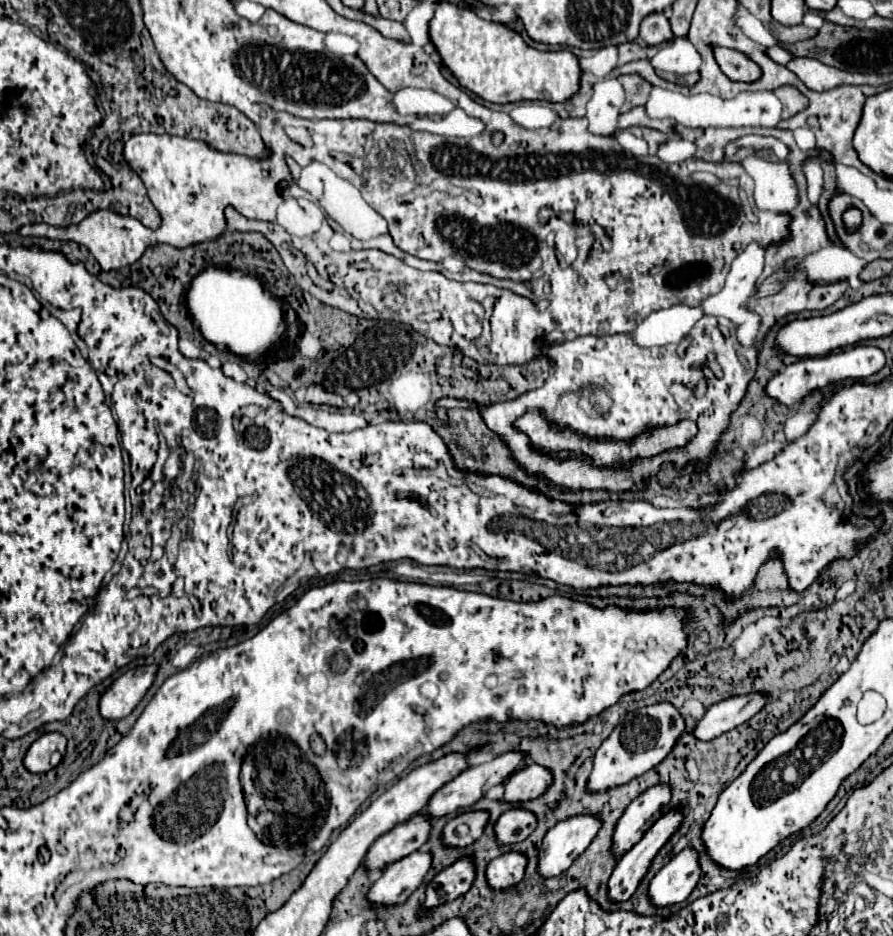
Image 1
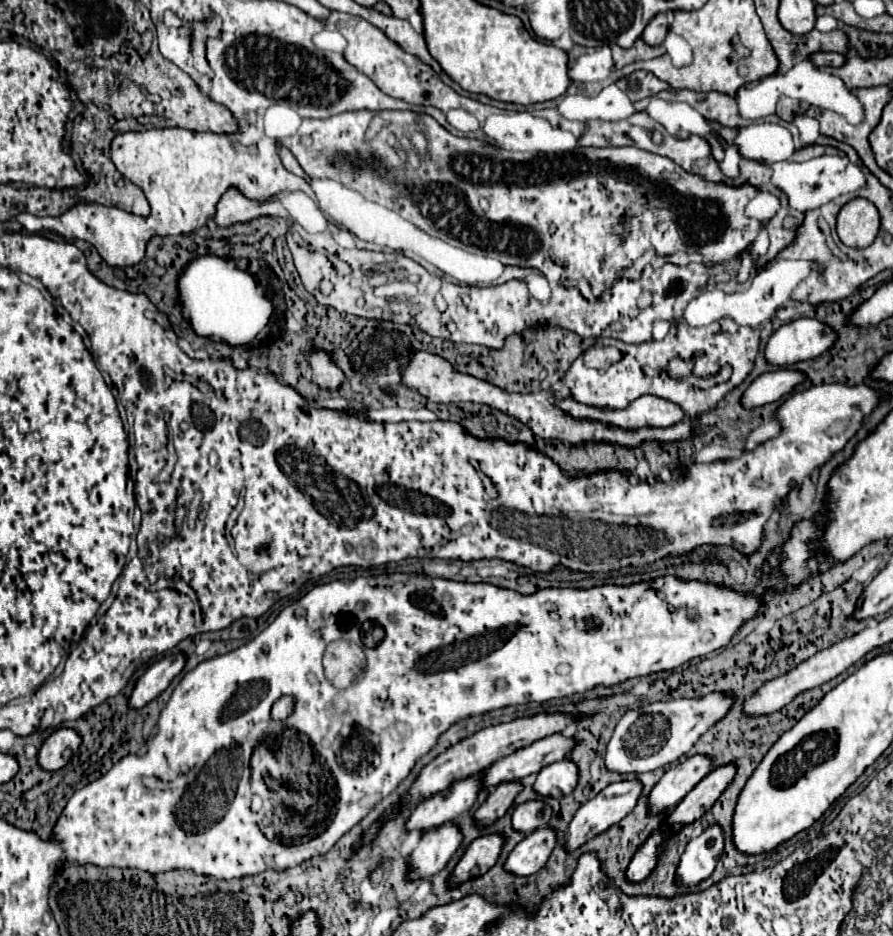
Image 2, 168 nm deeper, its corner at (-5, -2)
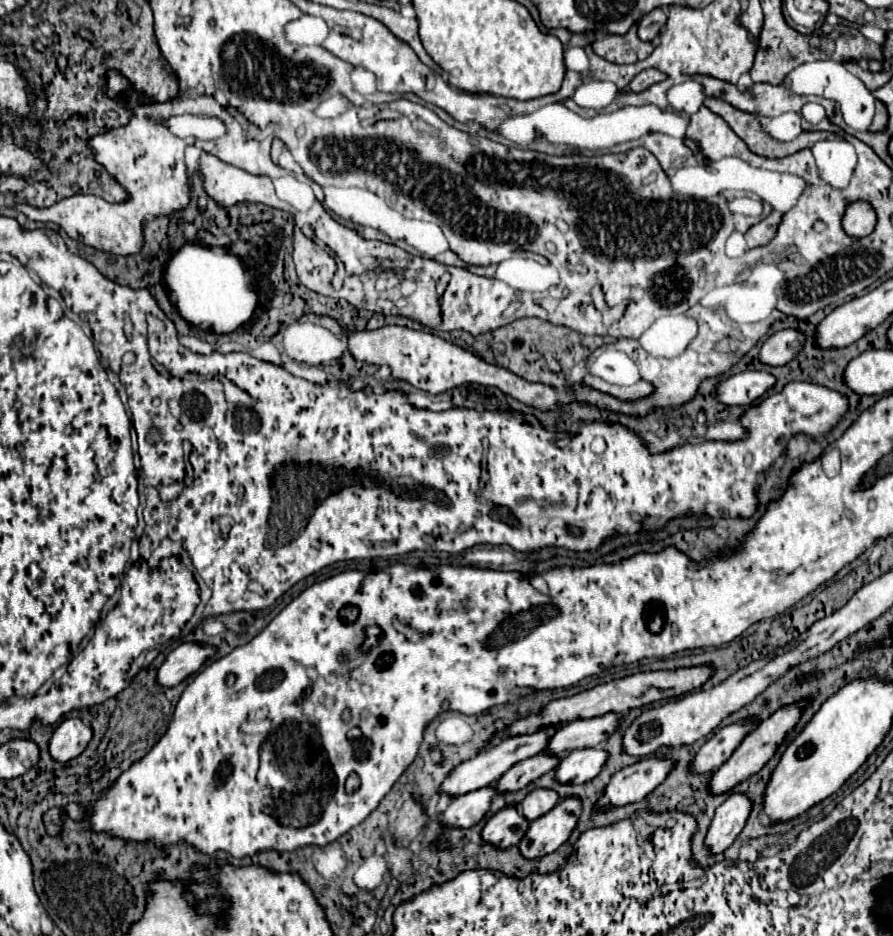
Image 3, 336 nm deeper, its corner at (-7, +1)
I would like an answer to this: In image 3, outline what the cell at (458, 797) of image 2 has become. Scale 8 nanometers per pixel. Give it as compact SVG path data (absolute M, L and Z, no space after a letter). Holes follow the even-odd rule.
M552 724L552 726L544 726L544 728L538 728L536 732L532 734L518 734L518 736L508 736L504 740L500 740L498 744L494 744L490 750L484 750L482 754L478 754L476 758L468 760L468 762L462 762L460 766L456 766L450 776L444 780L442 784L442 794L454 794L454 796L460 796L460 794L466 794L466 792L472 792L472 790L478 790L478 788L484 788L484 786L490 786L494 780L500 780L500 776L512 768L516 762L520 760L526 760L530 756L536 756L540 754L542 750L546 750L548 746L548 740L554 736L554 732L560 728L560 724Z

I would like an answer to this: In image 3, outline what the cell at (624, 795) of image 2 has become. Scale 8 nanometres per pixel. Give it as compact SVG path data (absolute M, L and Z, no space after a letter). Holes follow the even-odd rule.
M642 758L636 764L622 768L612 776L596 808L640 802L666 780L672 768L674 760L668 758Z

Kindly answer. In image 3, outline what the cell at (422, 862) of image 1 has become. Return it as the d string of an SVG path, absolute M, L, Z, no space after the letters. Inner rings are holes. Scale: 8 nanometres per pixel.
M484 786L474 792L466 792L456 796L454 802L444 812L444 822L450 826L476 826L484 814L490 810L490 802L496 794L496 786Z

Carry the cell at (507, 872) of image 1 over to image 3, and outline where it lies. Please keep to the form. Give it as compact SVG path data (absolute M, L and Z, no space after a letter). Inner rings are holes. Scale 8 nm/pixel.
M578 796L562 798L550 812L530 822L526 836L520 842L524 858L540 858L558 850L576 828L582 814L582 800Z

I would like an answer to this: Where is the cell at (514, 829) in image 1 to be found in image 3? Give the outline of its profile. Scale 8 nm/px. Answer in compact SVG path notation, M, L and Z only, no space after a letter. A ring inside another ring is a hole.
M536 788L532 790L524 800L522 800L522 814L532 822L540 816L544 816L546 812L550 812L556 802L560 800L560 796L554 790L548 788Z

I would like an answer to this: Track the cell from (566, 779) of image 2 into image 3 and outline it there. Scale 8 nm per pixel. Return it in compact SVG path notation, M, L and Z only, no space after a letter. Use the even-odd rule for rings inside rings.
M584 748L568 752L556 768L556 778L562 784L584 784L600 774L608 760L608 752L602 748Z

